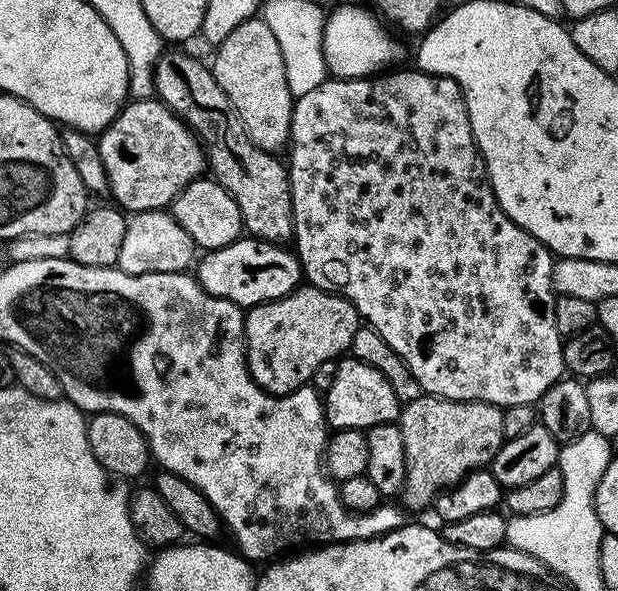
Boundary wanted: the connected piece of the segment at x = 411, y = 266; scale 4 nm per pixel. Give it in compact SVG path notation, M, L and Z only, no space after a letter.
M416 68L397 70L394 74L384 74L364 78L347 78L344 80L330 77L323 84L319 84L319 88L311 88L311 92L307 92L293 103L293 115L291 116L291 128L289 129L289 140L287 143L287 155L289 154L289 158L287 157L287 169L289 172L289 183L291 184L291 200L293 201L292 241L294 243L297 242L295 253L297 259L301 262L301 273L304 281L308 285L315 286L321 290L344 295L344 298L354 305L358 313L364 318L364 321L372 326L375 332L379 332L379 336L383 336L383 340L387 340L387 344L391 344L391 348L395 348L395 352L399 352L399 356L407 364L411 376L415 376L415 380L420 384L422 391L426 395L435 398L450 398L456 402L490 402L493 406L502 408L538 403L545 391L550 389L554 383L560 381L566 373L563 352L561 351L563 335L557 331L557 325L555 324L555 304L557 303L557 298L553 289L552 276L553 263L555 261L554 255L543 243L535 240L535 236L531 236L531 232L519 228L519 224L515 224L515 220L511 220L511 216L507 216L507 212L503 212L503 208L499 208L499 204L495 200L495 192L491 188L489 178L485 174L485 162L481 158L481 151L477 148L477 141L473 139L469 113L465 107L465 97L461 91L461 85L453 78L447 78L440 74L424 74L422 70Z

